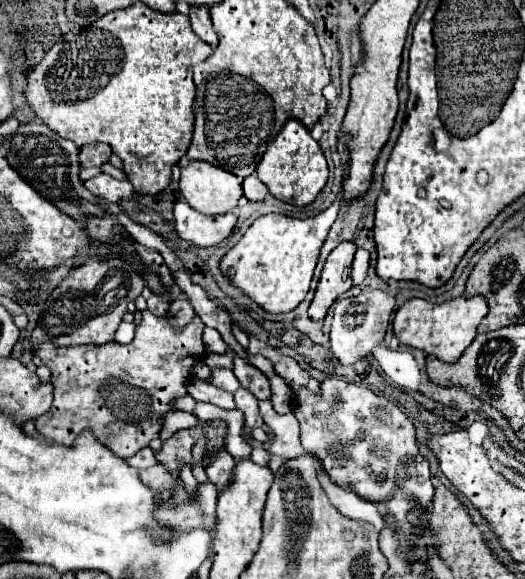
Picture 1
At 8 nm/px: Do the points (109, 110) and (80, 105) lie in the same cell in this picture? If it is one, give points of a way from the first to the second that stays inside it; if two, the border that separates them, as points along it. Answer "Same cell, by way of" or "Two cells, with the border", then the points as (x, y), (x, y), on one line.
Same cell, by way of (94, 111)

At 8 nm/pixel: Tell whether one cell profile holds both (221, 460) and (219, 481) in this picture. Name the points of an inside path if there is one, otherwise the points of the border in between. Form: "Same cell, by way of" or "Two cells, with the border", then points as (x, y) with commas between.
Same cell, by way of (216, 471)

